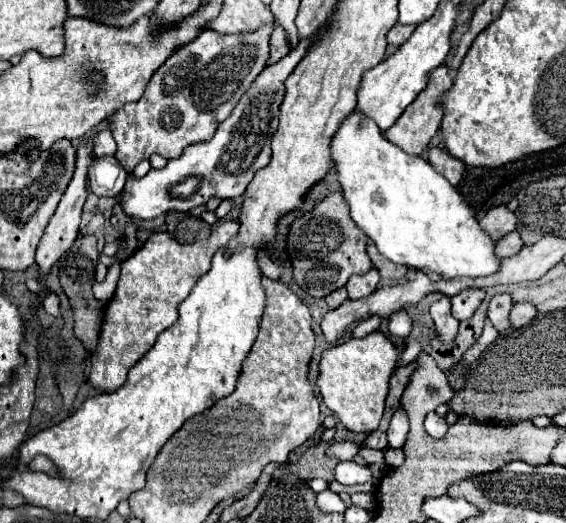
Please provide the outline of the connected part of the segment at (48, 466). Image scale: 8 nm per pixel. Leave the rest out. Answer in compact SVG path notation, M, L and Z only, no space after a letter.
M35 456L31 462L31 470L43 470L47 474L55 474L55 464L47 456Z

